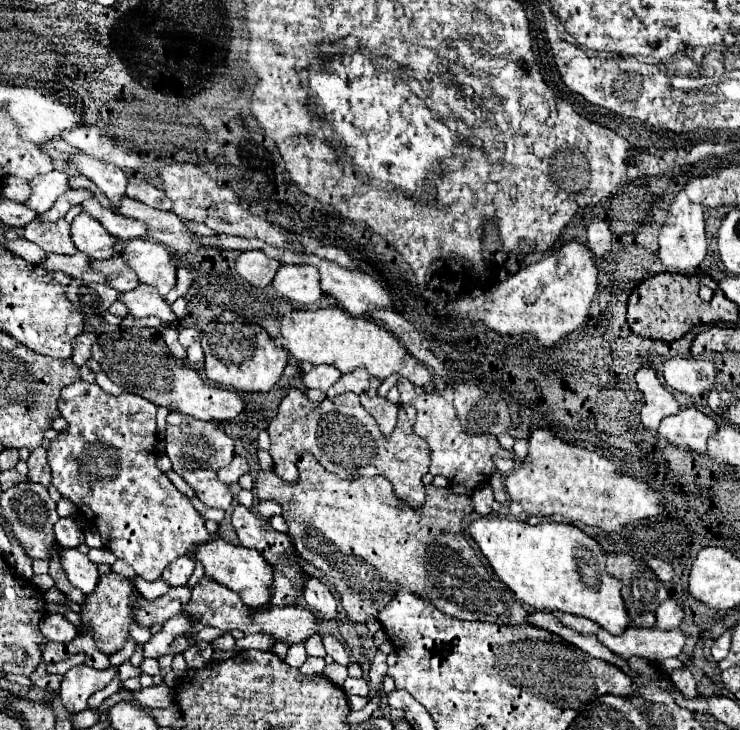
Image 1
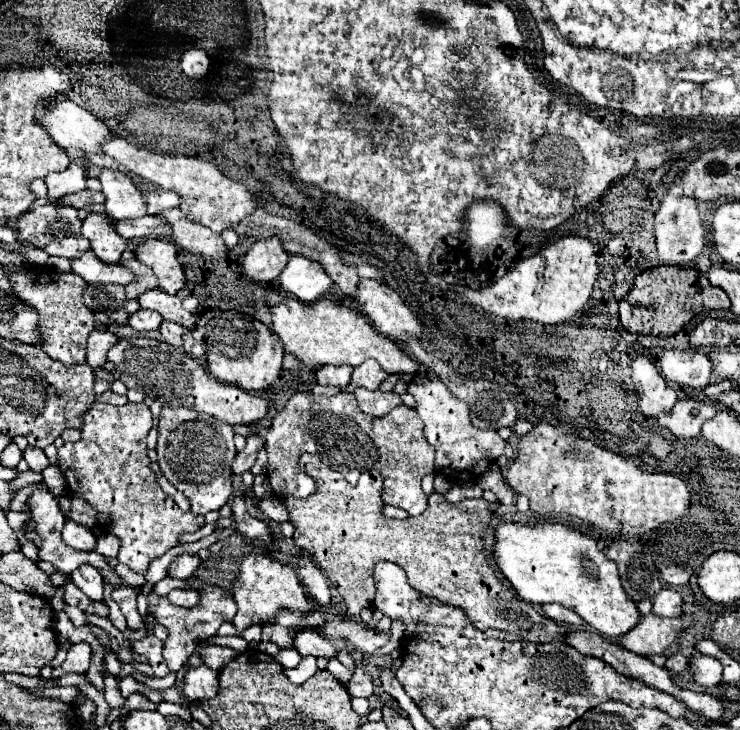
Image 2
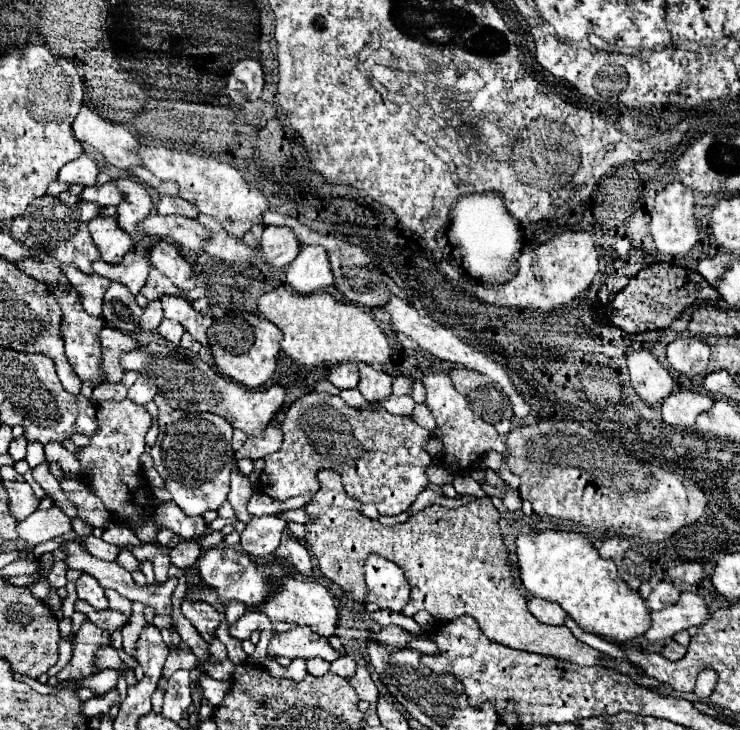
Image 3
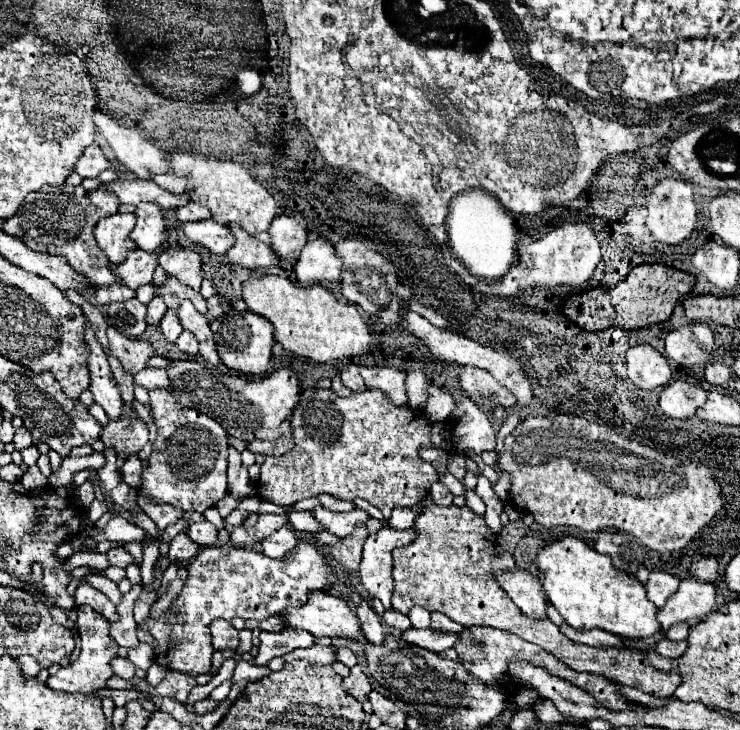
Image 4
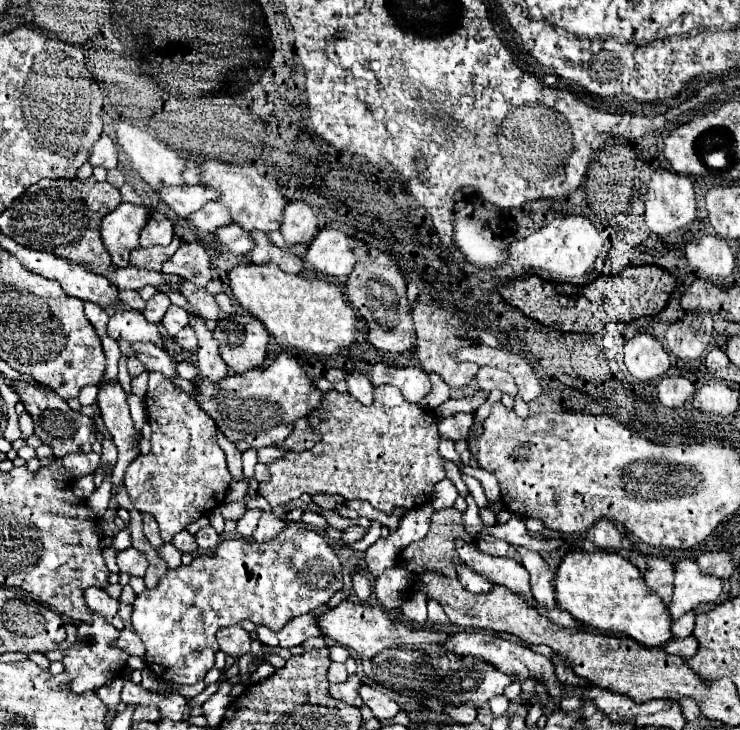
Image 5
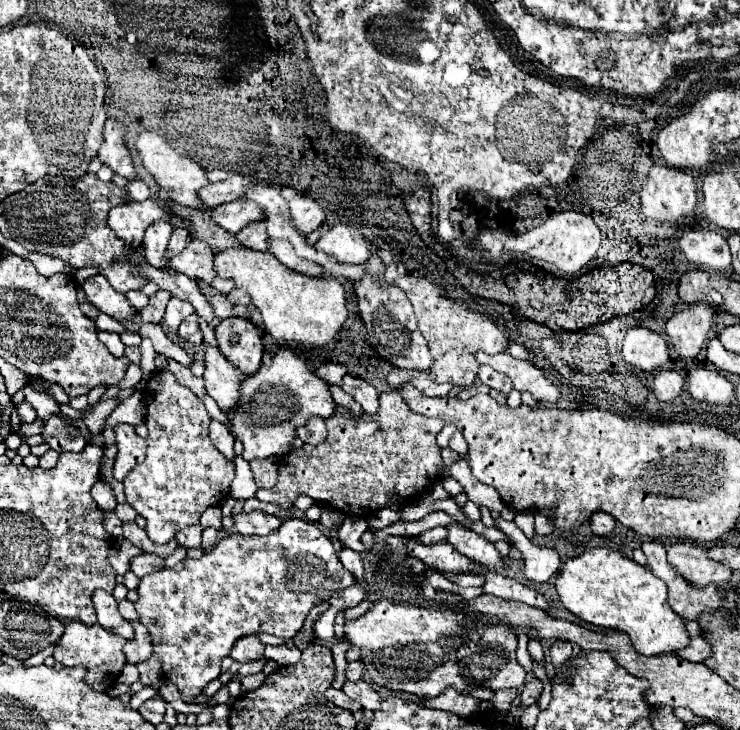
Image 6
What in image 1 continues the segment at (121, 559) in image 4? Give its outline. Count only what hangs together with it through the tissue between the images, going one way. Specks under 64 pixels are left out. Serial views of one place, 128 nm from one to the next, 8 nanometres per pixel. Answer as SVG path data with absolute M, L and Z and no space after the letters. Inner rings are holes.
M60 518L54 524L54 534L62 548L76 548L84 544L84 532L72 518Z

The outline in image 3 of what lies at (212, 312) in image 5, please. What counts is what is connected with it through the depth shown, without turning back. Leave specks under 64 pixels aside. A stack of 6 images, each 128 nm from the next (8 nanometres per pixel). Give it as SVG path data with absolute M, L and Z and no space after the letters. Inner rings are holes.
M156 268L150 270L150 276L148 276L148 282L146 286L142 288L142 294L148 298L148 300L158 300L160 296L182 296L186 298L186 292L176 288L164 274L160 274Z

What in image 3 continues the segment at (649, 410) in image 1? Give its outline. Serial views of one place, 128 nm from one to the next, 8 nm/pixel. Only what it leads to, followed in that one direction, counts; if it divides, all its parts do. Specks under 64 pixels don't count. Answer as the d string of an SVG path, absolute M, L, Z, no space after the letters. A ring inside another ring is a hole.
M638 350L628 354L626 362L630 372L630 382L636 394L648 406L654 406L670 396L676 382L670 376L670 372L662 368L662 364L648 350Z

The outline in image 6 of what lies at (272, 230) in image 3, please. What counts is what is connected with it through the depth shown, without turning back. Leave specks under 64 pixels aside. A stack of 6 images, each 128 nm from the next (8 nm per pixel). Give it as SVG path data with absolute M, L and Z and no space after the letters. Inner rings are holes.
M296 194L292 200L290 200L290 212L292 212L292 218L296 222L296 228L302 232L302 234L310 234L312 230L316 230L326 214L324 210L318 206L316 200L308 198L308 196L302 196L302 194Z

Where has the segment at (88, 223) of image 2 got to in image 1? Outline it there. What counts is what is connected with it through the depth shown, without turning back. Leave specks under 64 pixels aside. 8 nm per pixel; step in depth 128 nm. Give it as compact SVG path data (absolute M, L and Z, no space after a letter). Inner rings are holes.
M86 212L78 214L72 222L72 240L76 248L92 260L106 260L116 254L116 238Z

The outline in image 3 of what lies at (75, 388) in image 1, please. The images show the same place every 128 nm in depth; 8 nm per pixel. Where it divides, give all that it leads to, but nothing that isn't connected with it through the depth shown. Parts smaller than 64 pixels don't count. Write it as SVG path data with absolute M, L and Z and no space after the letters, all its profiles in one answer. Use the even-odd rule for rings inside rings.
M128 398L120 402L108 400L98 406L96 418L100 430L92 436L92 444L76 454L82 464L80 482L84 482L104 502L106 510L112 514L112 518L116 518L116 522L128 524L134 516L140 516L142 522L130 528L144 544L156 542L158 528L170 528L172 532L182 534L184 540L202 538L206 534L206 522L202 516L186 516L174 502L152 506L152 500L148 498L150 488L140 466L140 454L146 448L144 436L152 424L152 416L146 412L146 408Z

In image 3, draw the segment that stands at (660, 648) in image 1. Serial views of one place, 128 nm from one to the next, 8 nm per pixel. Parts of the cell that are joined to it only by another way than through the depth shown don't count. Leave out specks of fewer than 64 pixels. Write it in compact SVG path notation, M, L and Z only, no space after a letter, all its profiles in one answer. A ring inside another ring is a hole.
M686 590L680 600L664 610L652 612L652 626L646 632L650 642L670 640L676 632L688 630L690 626L702 626L708 618L708 604L698 592Z

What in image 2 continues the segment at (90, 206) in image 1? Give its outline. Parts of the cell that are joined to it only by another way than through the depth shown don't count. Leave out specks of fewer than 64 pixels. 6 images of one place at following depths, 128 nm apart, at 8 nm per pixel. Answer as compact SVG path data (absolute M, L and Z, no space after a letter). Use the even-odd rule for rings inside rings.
M144 216L144 218L136 218L136 220L124 220L124 222L116 222L116 230L120 232L120 236L128 238L128 240L138 240L138 238L170 238L172 236L172 228L168 228L168 224L164 224L164 220L160 220L160 216Z

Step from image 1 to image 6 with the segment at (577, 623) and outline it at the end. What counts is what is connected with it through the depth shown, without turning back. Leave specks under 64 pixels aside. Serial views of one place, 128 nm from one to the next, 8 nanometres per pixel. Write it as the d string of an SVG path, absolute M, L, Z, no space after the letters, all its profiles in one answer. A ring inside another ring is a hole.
M448 524L448 536L446 540L464 556L488 566L488 568L494 568L494 570L504 570L504 562L498 554L498 550L494 548L492 542L488 542L484 536L472 532L470 528L464 528L460 524Z

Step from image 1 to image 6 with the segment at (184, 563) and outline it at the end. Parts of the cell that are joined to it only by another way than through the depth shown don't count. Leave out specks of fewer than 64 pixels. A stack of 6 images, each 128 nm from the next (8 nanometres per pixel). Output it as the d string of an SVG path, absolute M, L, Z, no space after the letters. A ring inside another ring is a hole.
M196 524L192 528L182 528L180 532L176 532L176 542L186 546L186 548L198 548L200 536L202 536L202 526Z

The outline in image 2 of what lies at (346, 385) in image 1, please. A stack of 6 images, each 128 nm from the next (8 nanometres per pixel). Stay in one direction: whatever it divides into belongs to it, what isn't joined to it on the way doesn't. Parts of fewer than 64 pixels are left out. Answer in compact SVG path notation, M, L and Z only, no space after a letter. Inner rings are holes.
M364 360L360 366L354 368L352 380L350 380L350 384L348 384L346 390L352 392L352 390L358 388L358 386L362 386L362 388L366 388L366 390L376 390L376 388L384 382L386 376L388 376L388 374L376 364L376 360Z

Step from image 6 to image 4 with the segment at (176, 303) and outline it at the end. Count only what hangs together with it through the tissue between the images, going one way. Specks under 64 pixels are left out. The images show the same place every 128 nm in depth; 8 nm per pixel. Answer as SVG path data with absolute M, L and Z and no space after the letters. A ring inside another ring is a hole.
M168 310L168 312L164 314L164 318L162 318L162 322L160 322L160 328L162 328L164 336L166 336L170 342L176 342L178 336L180 336L180 332L184 330L174 310Z

